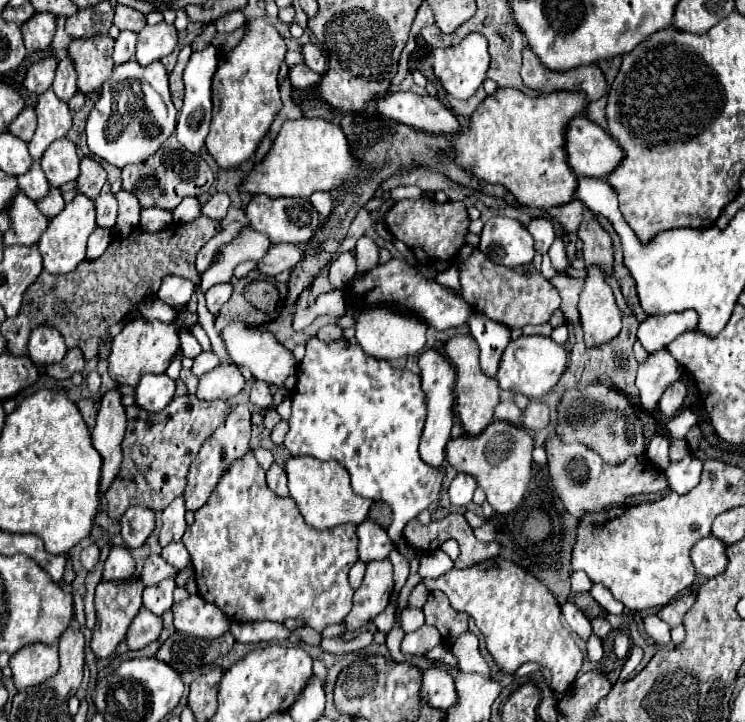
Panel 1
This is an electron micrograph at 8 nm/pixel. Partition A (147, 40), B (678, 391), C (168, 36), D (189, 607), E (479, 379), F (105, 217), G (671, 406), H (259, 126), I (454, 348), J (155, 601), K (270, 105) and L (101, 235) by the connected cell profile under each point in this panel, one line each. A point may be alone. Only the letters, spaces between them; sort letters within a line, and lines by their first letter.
A C
B G
D
E I
F
H K
J
L

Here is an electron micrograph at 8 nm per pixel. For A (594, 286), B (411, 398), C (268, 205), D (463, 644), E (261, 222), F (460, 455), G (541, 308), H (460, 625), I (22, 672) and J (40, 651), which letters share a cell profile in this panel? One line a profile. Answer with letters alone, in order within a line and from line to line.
A
B
C E
D
F
G
H
I J

